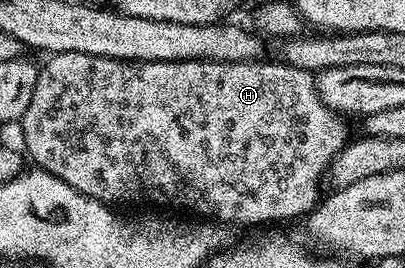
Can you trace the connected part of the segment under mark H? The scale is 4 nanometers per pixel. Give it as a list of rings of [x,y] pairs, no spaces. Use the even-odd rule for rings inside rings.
[[[58,52],[47,57],[48,60],[43,65],[39,65],[36,74],[36,85],[34,94],[30,98],[30,106],[26,106],[26,114],[19,120],[22,126],[22,134],[26,134],[26,146],[24,152],[37,164],[41,173],[62,178],[66,186],[74,186],[82,194],[90,198],[100,200],[103,204],[109,206],[119,205],[119,200],[149,200],[152,204],[165,204],[168,208],[185,208],[188,213],[196,218],[207,218],[212,222],[221,222],[220,220],[230,220],[234,224],[260,224],[263,220],[290,220],[294,216],[303,217],[312,211],[322,199],[320,192],[320,179],[325,179],[326,173],[332,163],[332,159],[344,149],[344,145],[349,143],[348,124],[343,115],[333,108],[328,108],[324,99],[320,97],[320,92],[316,88],[316,76],[311,72],[295,68],[292,64],[277,62],[277,64],[264,64],[263,59],[259,60],[239,60],[238,62],[222,62],[221,60],[115,60],[105,56],[91,56],[90,54],[78,54],[77,52]]]

